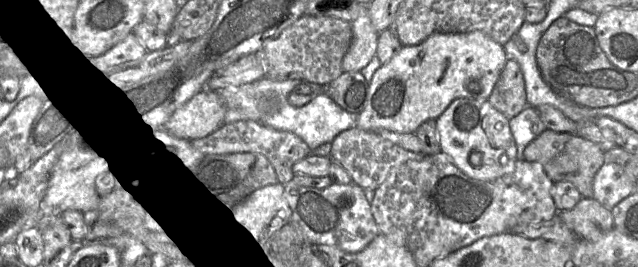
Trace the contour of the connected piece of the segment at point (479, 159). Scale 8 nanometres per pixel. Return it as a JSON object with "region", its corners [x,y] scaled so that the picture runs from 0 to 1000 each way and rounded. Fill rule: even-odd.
{"region":[[[716,367],[682,446],[690,566],[734,663],[771,678],[793,652],[810,599],[810,551],[803,509],[798,449],[766,382]],[[766,434],[766,464],[774,472],[768,517],[755,479],[757,438]]]}

